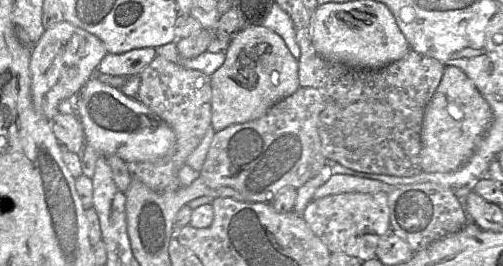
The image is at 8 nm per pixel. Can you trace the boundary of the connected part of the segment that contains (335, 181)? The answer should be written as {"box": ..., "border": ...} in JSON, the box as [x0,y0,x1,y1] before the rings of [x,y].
{"box":[313,174,393,199],"border":[[[333,174],[314,193],[313,199],[342,193],[389,192],[393,186],[377,180],[359,178],[344,174]]]}

